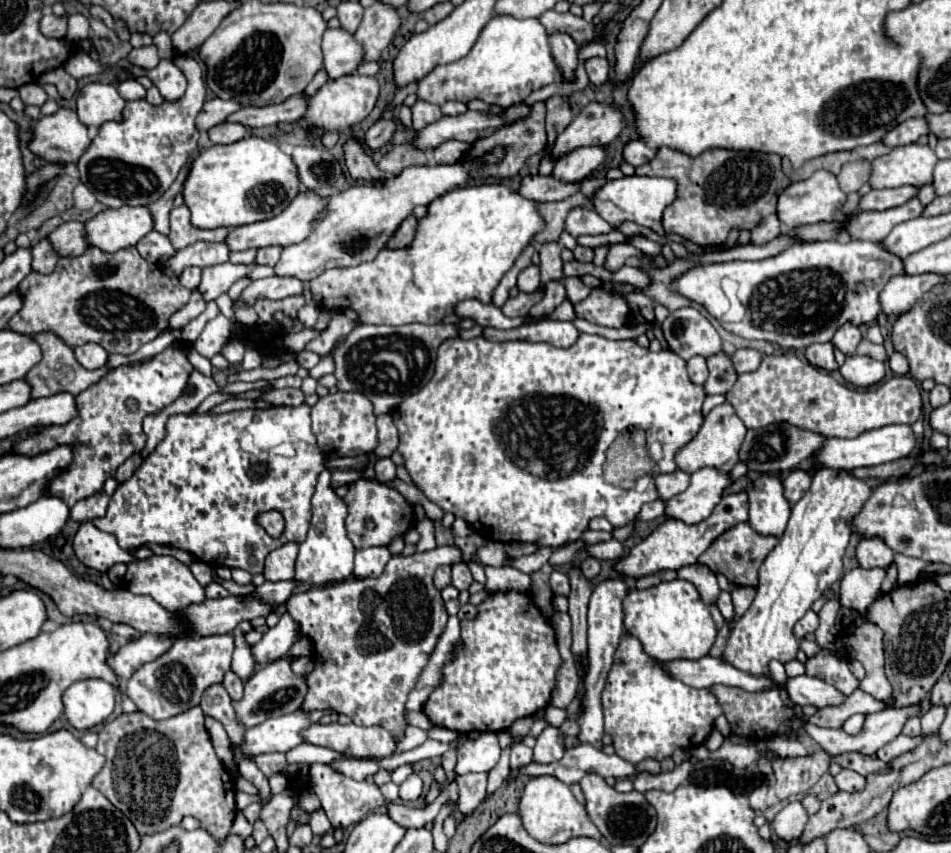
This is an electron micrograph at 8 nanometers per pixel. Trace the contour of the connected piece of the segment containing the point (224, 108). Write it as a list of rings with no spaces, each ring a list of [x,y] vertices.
[[[218,97],[206,101],[204,107],[202,107],[202,111],[198,113],[198,121],[196,121],[198,131],[208,131],[210,127],[214,127],[218,123],[224,123],[226,117],[230,113],[238,111],[240,107],[242,105],[236,103],[236,101],[224,101],[224,99],[218,99]]]

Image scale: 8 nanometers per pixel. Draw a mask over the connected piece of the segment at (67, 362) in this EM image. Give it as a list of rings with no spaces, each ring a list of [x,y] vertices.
[[[38,333],[38,335],[34,335],[34,341],[38,341],[38,345],[42,345],[42,361],[38,365],[34,365],[34,369],[30,369],[30,373],[26,375],[26,381],[30,381],[30,389],[32,389],[32,399],[56,395],[56,393],[62,393],[62,391],[78,395],[84,389],[88,389],[92,383],[96,383],[102,375],[111,371],[108,367],[102,367],[102,369],[96,369],[96,371],[84,369],[76,361],[74,351],[54,333]]]

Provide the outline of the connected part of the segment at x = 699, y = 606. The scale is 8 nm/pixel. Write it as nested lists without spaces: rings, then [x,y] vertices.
[[[674,579],[660,583],[644,591],[630,591],[624,605],[624,631],[636,637],[644,653],[656,661],[676,661],[676,659],[698,659],[708,655],[714,639],[714,619],[708,605],[700,599],[696,587],[688,581]]]

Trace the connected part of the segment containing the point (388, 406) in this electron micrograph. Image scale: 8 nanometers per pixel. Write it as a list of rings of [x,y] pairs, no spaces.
[[[356,323],[344,341],[336,343],[332,349],[338,389],[364,393],[372,401],[376,415],[394,411],[410,393],[418,393],[418,389],[430,381],[434,375],[434,357],[438,345],[450,337],[456,337],[458,333],[458,325],[452,323],[410,323],[400,327]]]

